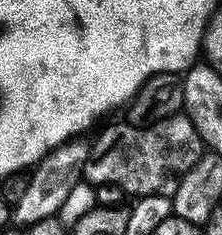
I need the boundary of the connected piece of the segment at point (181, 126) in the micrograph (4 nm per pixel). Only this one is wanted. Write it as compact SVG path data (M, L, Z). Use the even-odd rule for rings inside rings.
M186 114L166 116L155 124L111 124L90 145L88 158L81 165L82 179L94 186L113 183L128 197L174 197L183 175L203 157L205 145Z

